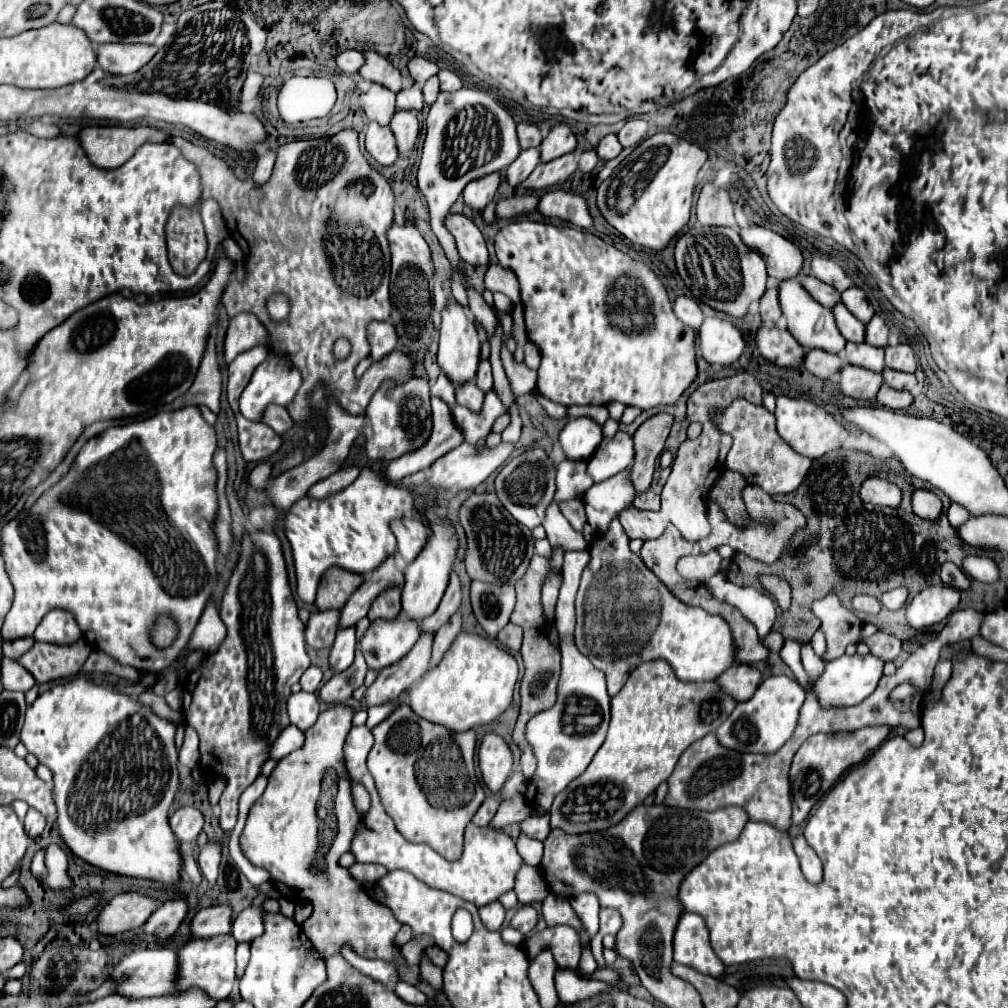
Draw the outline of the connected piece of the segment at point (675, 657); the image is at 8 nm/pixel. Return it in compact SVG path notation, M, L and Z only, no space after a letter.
M618 519L612 521L604 539L594 539L590 553L592 559L582 573L582 583L576 595L574 643L600 671L606 673L610 695L616 695L624 685L624 677L644 661L668 661L680 681L712 681L734 665L734 645L728 623L718 615L708 615L700 607L684 605L660 583L652 571L646 571L642 559L628 549L628 535Z

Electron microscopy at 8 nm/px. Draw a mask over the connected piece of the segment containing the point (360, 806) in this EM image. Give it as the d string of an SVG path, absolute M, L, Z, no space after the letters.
M350 781L350 787L352 787L354 805L356 805L358 813L364 815L364 813L368 811L368 805L370 805L370 795L368 795L368 791L366 791L360 783L356 783L356 781Z

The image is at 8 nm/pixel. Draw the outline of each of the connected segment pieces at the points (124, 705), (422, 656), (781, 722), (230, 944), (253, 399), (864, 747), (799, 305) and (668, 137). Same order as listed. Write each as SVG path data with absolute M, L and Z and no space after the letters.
M76 677L72 681L54 685L52 689L44 691L34 705L28 707L26 711L26 723L24 729L20 732L20 741L26 745L28 753L36 755L38 763L46 765L52 771L52 791L54 791L54 801L58 807L58 833L62 837L62 841L68 845L68 849L80 857L82 861L106 871L106 873L114 873L114 875L124 875L124 877L134 877L134 879L150 879L150 881L160 881L166 887L174 887L180 881L180 871L182 871L182 851L178 841L174 843L174 833L168 827L168 809L172 805L174 793L178 789L178 769L176 769L176 745L174 745L174 731L176 727L166 721L160 719L148 705L142 705L138 699L128 697L116 689L104 687L104 685L94 685L90 679L86 677Z
M420 635L416 647L396 663L396 667L386 667L378 671L376 681L366 689L364 703L366 707L374 707L380 703L392 703L404 691L408 691L430 667L430 651L432 651L432 635Z
M768 677L752 699L738 703L738 707L728 715L728 719L716 729L716 739L728 749L746 753L774 753L778 751L794 733L798 711L804 703L804 689L790 677Z
M226 933L226 935L214 935L214 937L190 937L182 947L178 947L178 971L176 971L176 987L172 989L174 995L184 993L192 987L206 991L216 1001L226 999L236 983L236 939Z
M270 353L270 357L260 363L240 397L240 413L250 421L260 421L266 405L288 405L302 385L302 375L298 369L286 369L286 359Z
M888 725L880 727L866 727L858 729L856 733L818 733L804 741L804 745L796 751L790 767L790 793L792 793L792 821L794 825L800 825L810 809L818 803L818 799L824 797L824 793L844 775L846 769L858 765L872 753L888 735Z
M796 279L782 281L778 291L780 291L780 307L782 307L782 313L788 321L788 331L798 339L798 343L802 347L824 349L828 353L840 353L844 349L846 339L840 335L836 321L832 319L832 311L822 307L820 303L816 303L812 299L812 295L808 295L808 291L804 291L804 287Z
M660 131L644 139L598 187L598 207L606 221L632 243L664 249L690 221L698 171L706 163L708 151L670 131Z

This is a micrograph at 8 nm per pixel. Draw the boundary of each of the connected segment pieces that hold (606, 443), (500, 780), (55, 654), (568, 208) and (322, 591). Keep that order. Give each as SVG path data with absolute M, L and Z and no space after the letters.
M618 431L614 439L604 439L600 447L588 461L588 475L594 481L604 481L620 471L624 471L634 459L632 437L624 431Z
M494 733L484 735L478 751L478 765L484 785L496 793L512 771L512 751L508 749L506 741Z
M80 637L78 643L72 645L52 645L36 641L34 647L24 653L18 661L32 673L36 683L48 683L54 679L78 675L90 651L92 647L88 647L84 637Z
M556 189L546 193L540 199L538 211L544 213L546 217L556 217L556 219L564 219L580 229L590 229L594 219L588 211L588 203L584 197Z
M332 567L322 575L320 587L318 587L318 597L316 597L316 607L320 611L328 609L342 609L348 597L360 587L364 581L362 575L350 573L340 567Z

